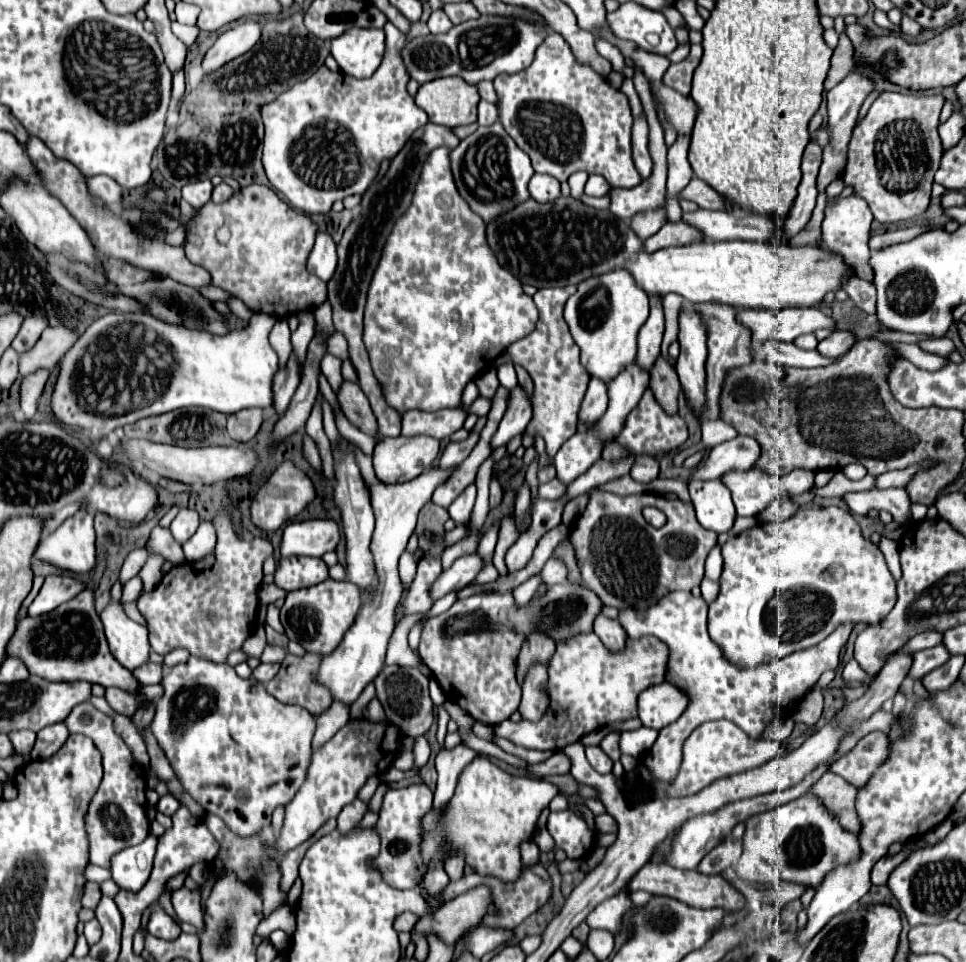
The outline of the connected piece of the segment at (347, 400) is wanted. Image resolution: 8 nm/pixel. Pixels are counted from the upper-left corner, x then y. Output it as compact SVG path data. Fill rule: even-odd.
M344 382L338 392L338 404L344 412L344 416L364 434L378 438L378 424L374 422L374 414L370 410L368 398L354 382Z

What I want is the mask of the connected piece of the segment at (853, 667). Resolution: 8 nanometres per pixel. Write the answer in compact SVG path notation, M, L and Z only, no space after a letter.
M853 658L851 659L843 669L843 678L846 681L853 681L853 679L862 680L863 682L870 683L876 676L868 676L859 666L858 662Z

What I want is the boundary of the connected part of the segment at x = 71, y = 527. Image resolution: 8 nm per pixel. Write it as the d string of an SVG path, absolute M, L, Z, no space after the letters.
M78 510L72 518L66 518L54 534L48 534L38 544L36 558L78 574L88 572L96 558L92 518L94 514L86 514L86 510Z

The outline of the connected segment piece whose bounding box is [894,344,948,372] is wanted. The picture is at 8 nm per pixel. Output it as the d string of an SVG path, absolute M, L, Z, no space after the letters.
M894 344L894 348L900 352L900 356L910 360L916 368L922 368L922 370L928 370L928 372L936 372L936 370L940 370L948 364L946 358L924 352L918 344Z

